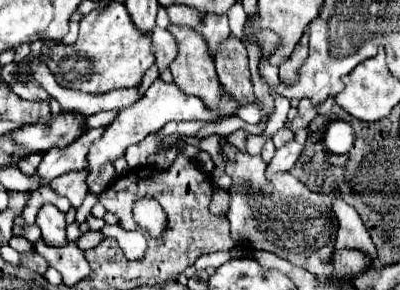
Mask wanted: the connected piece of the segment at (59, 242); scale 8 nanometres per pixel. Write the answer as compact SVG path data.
M43 205L37 213L37 221L35 221L41 229L41 237L45 243L55 245L55 247L63 247L67 243L67 223L65 223L65 213L61 213L55 205Z

